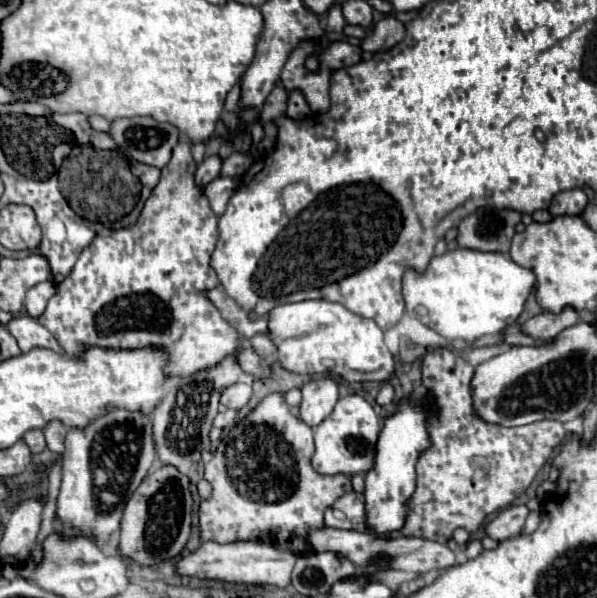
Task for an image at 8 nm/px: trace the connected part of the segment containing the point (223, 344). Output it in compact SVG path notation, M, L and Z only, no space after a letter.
M181 137L173 149L171 161L161 169L161 179L145 203L137 223L127 229L97 235L83 249L73 271L57 285L57 293L49 299L39 323L53 333L69 357L75 357L89 345L115 349L161 345L169 353L171 377L211 369L225 357L235 357L241 369L255 379L271 375L271 365L265 363L265 357L259 355L251 341L239 335L203 295L205 289L219 287L217 275L209 267L209 259L217 243L217 217L203 191L195 185L195 169L197 165L191 157L191 147Z

